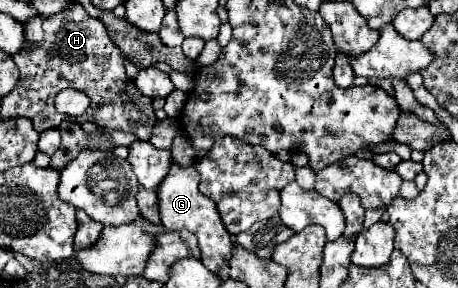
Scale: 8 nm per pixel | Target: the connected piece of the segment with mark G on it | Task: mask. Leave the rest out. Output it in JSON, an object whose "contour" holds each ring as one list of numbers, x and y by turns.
{"contour":[[171,164,169,174,163,178,159,184,157,198,159,198,159,214,161,214,161,224,167,230,179,230,187,228,191,230,197,240,199,240,199,250,201,250,201,262,205,268,211,272,217,272,227,260,231,258,231,248,233,248,233,238,229,232,225,232,221,216,217,212,217,206,213,204,211,198,199,192,199,172,189,166,189,168,179,168,177,164]]}

